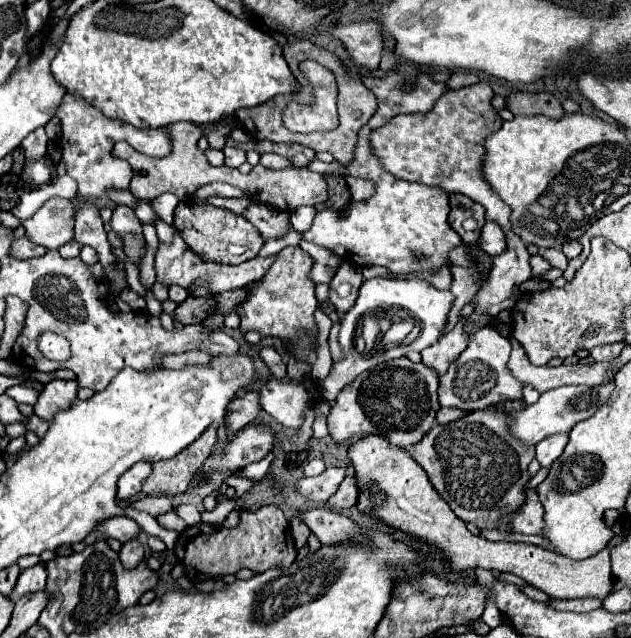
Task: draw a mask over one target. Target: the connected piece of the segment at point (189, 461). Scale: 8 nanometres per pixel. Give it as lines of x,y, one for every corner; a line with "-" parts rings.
217,426
205,428
203,436
189,444
175,460
162,460
153,466
151,476
143,482
141,494
165,494
175,496
187,490
195,472
201,468
203,460
211,454
217,442

